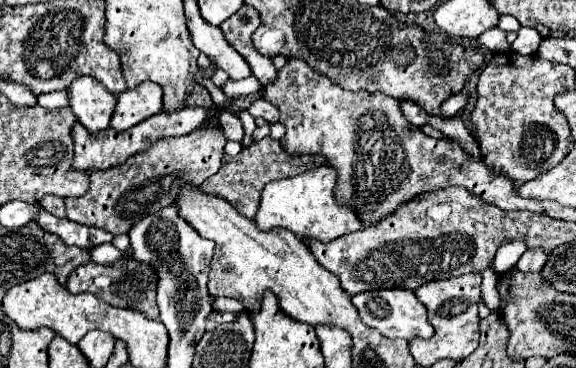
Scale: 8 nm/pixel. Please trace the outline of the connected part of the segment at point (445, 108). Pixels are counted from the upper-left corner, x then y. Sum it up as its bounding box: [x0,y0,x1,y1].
[441,92,467,120]

